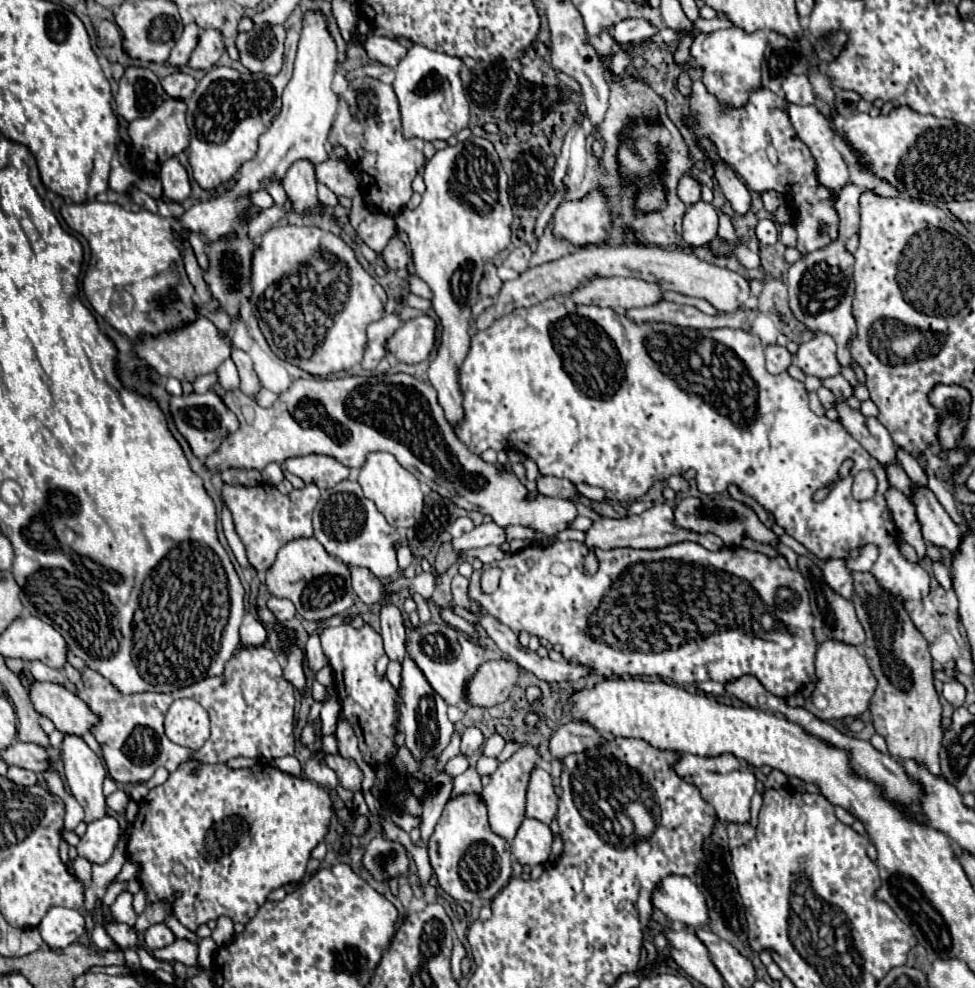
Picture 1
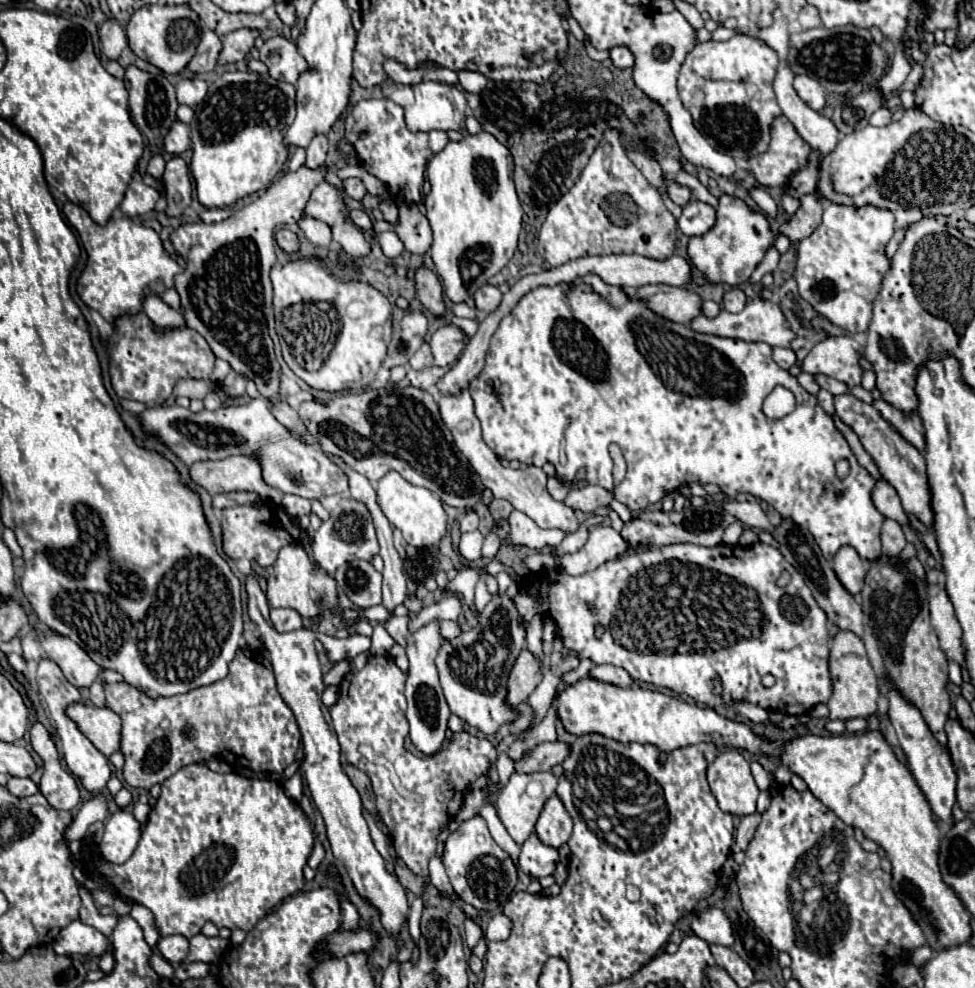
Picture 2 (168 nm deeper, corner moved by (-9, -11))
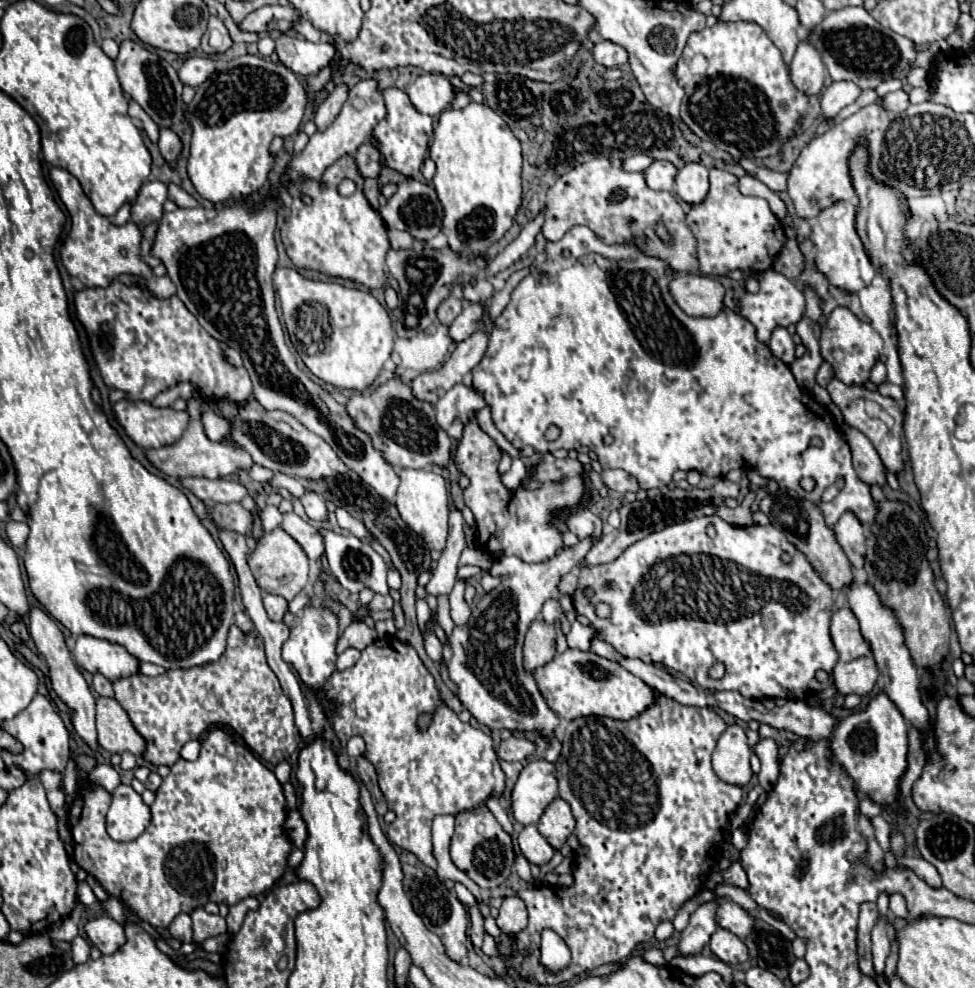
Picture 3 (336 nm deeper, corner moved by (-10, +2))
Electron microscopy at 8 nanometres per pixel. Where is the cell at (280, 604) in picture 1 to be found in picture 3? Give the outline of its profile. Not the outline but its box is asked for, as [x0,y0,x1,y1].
[263,594,287,622]

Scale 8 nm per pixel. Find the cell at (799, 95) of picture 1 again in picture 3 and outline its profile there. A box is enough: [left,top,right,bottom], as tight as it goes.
[789,40,827,96]

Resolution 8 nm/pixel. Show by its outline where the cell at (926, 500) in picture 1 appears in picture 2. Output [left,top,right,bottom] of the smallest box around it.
[834,393,934,531]

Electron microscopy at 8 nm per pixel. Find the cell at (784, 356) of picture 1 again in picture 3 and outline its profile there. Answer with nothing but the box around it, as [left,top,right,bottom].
[769,328,795,364]

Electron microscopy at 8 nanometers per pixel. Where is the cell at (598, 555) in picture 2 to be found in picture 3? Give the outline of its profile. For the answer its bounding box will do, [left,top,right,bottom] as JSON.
[447,538,591,740]

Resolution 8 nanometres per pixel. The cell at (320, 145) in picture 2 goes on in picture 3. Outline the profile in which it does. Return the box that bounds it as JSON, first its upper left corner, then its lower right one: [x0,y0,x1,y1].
[315,84,349,130]

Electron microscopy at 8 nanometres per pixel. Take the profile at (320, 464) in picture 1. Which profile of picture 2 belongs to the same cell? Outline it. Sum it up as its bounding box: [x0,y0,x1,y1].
[140,397,348,499]

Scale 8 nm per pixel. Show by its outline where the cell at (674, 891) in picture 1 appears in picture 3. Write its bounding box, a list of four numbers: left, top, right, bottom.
[717,902,755,938]

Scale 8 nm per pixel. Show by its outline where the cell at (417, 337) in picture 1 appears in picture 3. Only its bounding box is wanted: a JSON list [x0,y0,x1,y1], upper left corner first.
[449,302,485,342]

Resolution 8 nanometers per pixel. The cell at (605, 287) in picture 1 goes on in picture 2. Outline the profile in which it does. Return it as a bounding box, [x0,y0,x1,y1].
[628,285,700,325]

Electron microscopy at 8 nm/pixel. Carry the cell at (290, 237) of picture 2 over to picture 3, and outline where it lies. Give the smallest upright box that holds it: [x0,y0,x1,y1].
[281,156,391,288]

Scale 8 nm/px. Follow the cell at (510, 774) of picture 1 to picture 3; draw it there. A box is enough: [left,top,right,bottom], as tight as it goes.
[513,760,557,824]

